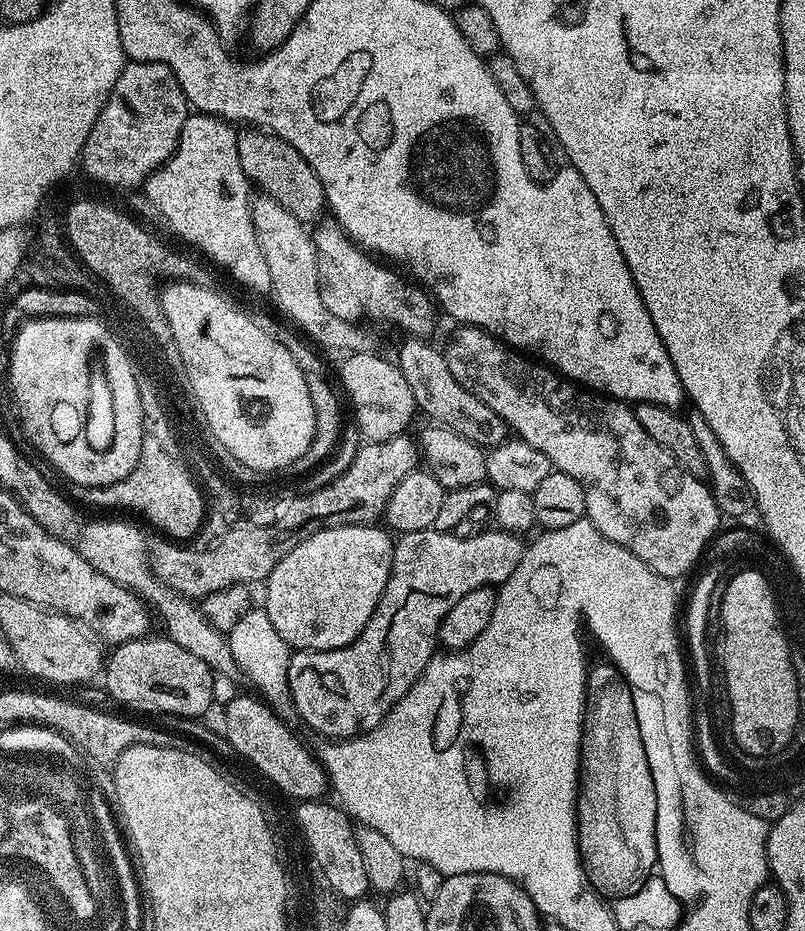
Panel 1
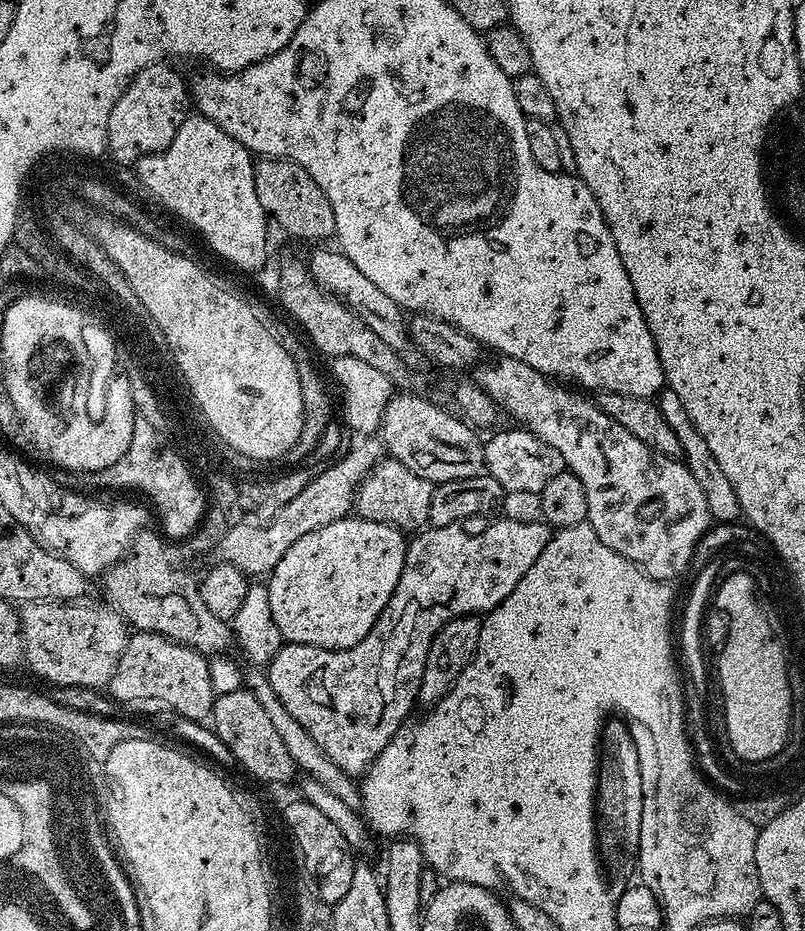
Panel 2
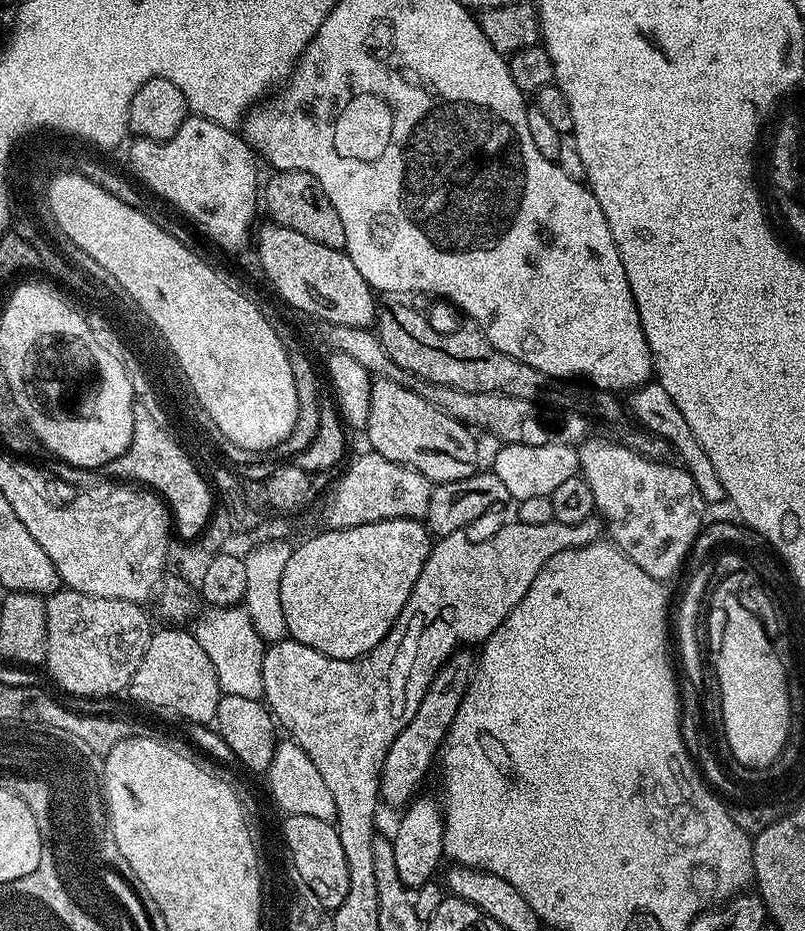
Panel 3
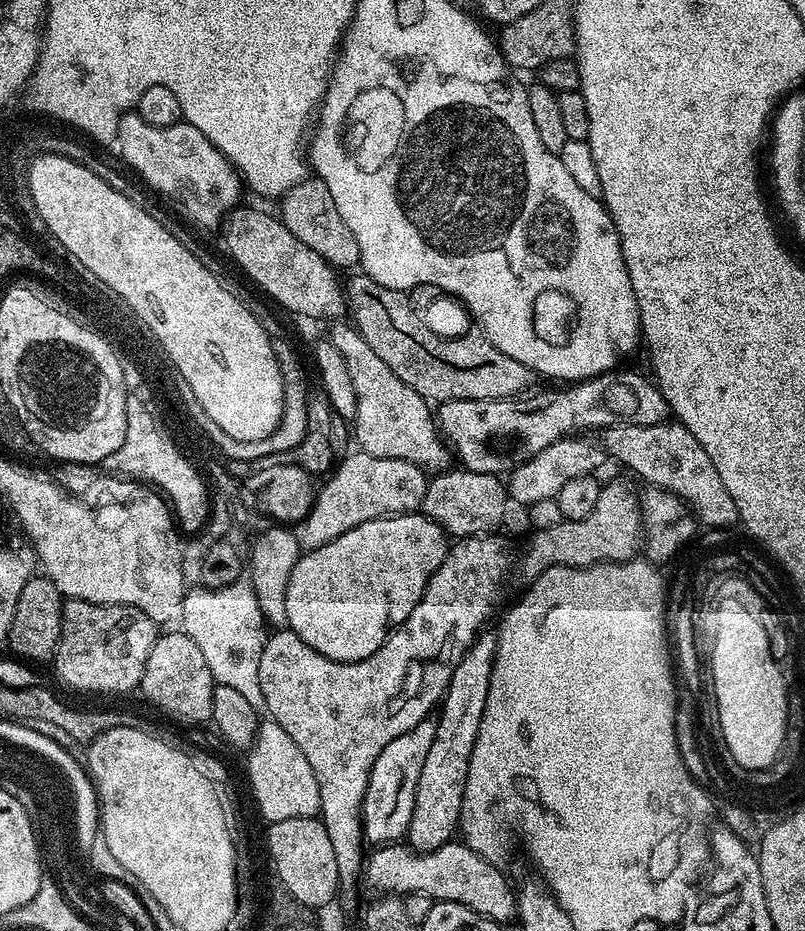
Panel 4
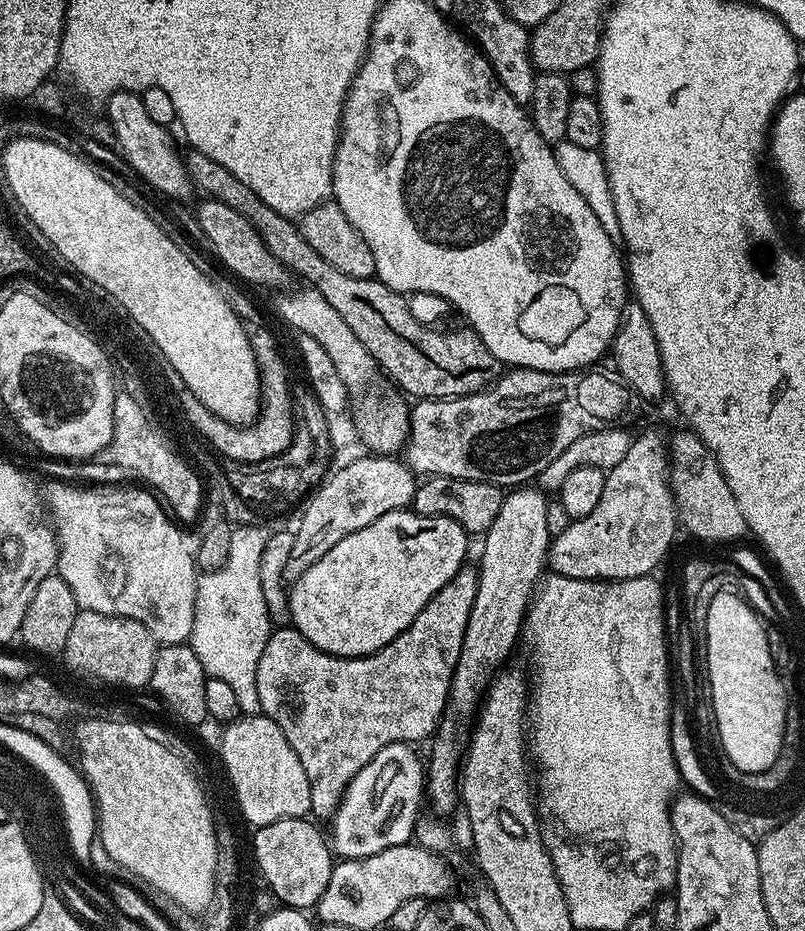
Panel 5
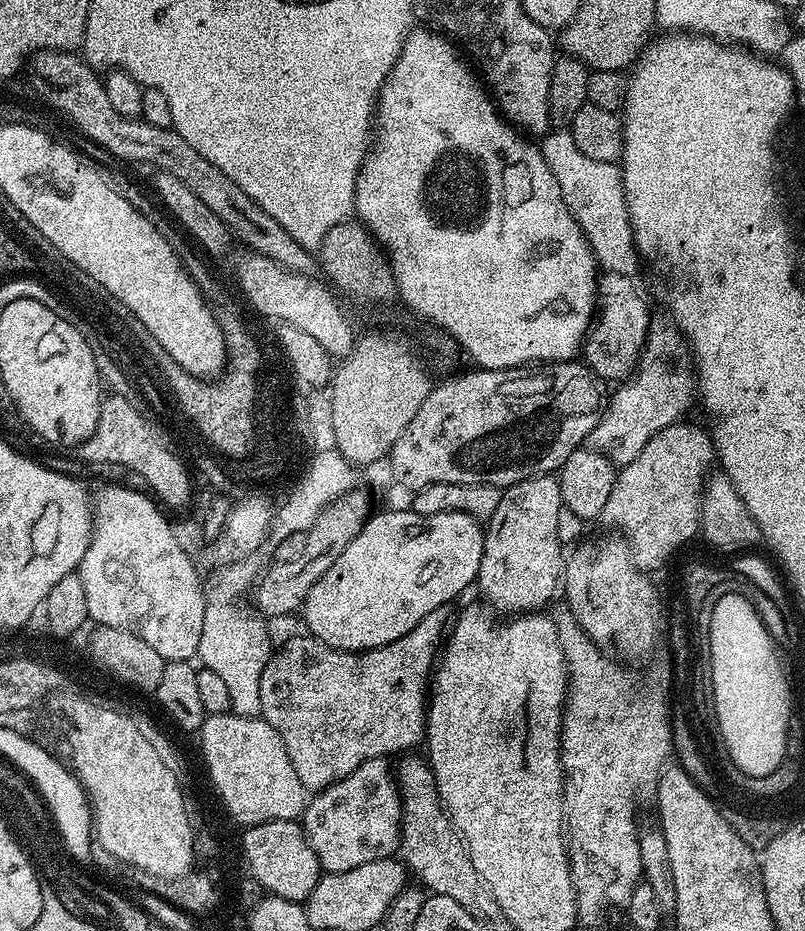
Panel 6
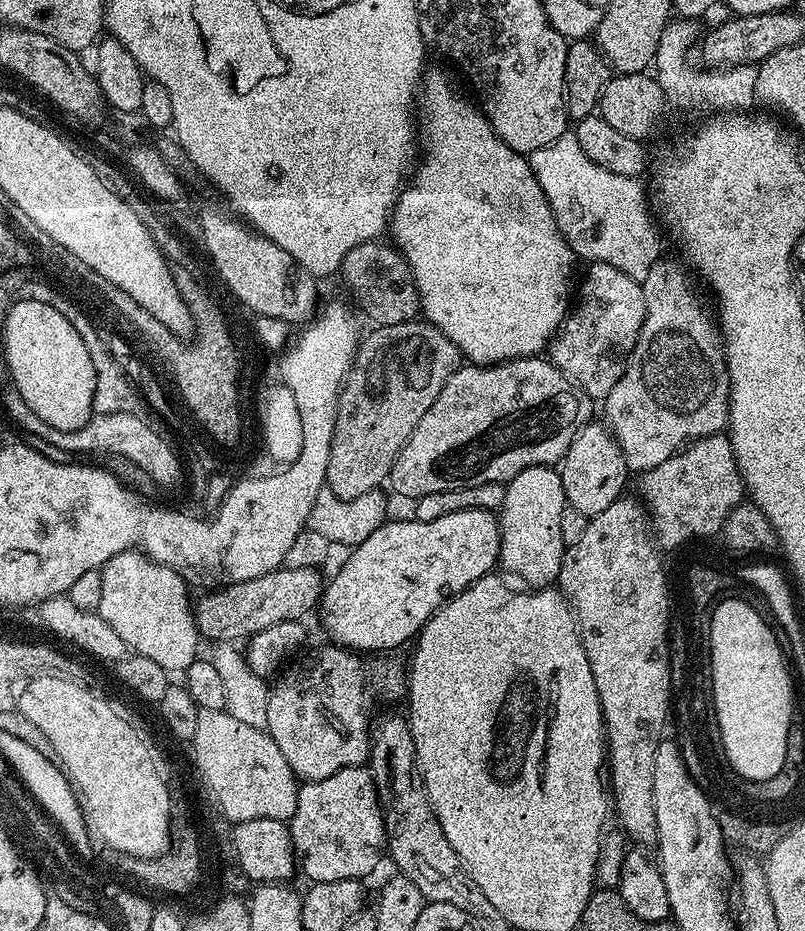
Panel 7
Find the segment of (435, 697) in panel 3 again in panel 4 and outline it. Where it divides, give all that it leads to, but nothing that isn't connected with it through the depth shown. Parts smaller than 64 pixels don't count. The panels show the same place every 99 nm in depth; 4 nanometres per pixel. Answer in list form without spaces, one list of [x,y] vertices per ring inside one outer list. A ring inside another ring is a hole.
[[[435,719],[418,722],[414,730],[394,738],[378,762],[370,770],[370,782],[366,786],[364,801],[360,807],[360,821],[364,823],[364,839],[369,845],[383,846],[396,841],[407,833],[410,814],[414,814],[414,794],[418,790],[418,774],[422,774],[422,762],[434,742]]]

